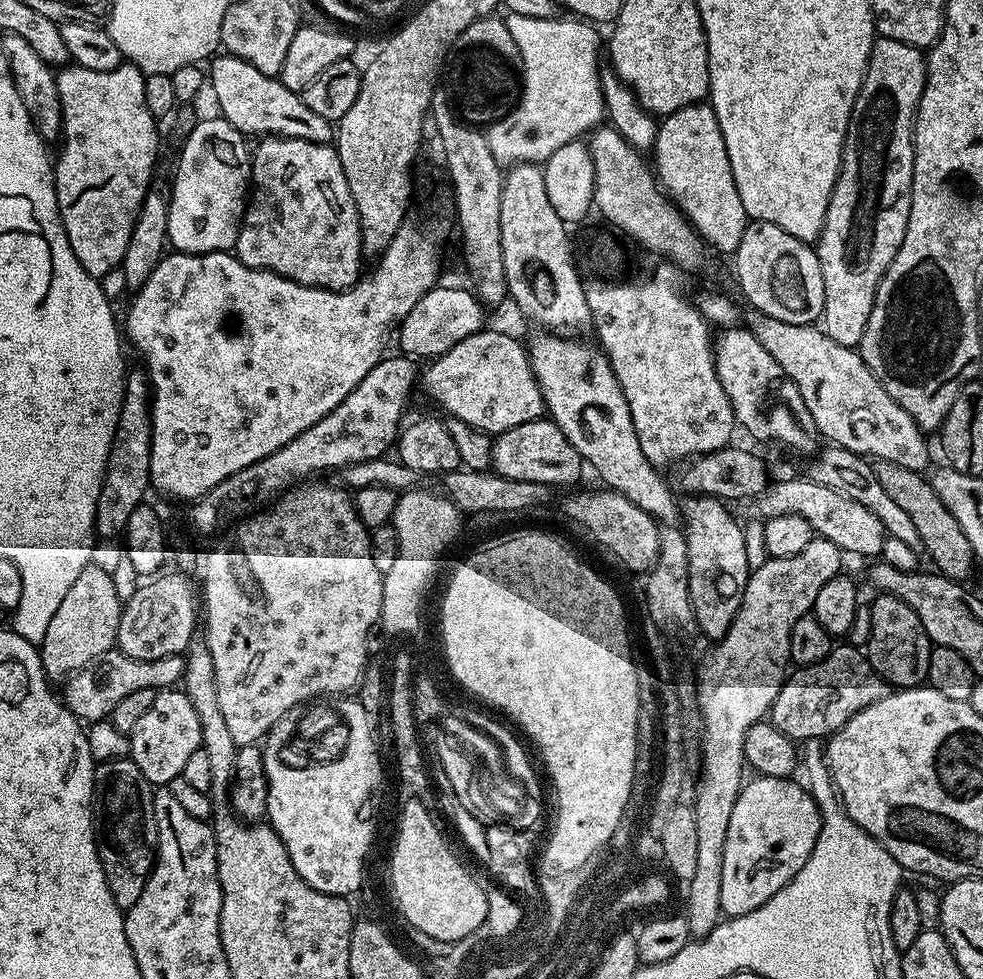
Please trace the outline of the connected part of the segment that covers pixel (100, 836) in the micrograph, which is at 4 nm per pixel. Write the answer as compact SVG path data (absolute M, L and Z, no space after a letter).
M130 758L127 760L101 760L95 765L92 773L92 798L94 808L94 827L96 829L96 853L100 855L102 870L106 874L106 882L116 899L116 905L122 910L134 906L146 886L148 877L152 875L152 867L156 864L156 819L152 797L154 785L138 770L138 766Z

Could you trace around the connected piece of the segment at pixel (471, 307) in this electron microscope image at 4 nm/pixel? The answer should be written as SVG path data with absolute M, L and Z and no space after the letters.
M437 286L431 288L422 298L418 298L414 310L410 310L410 314L406 314L406 318L398 329L399 351L403 355L411 358L441 356L446 354L446 350L458 346L458 342L462 342L462 338L470 338L470 334L479 332L485 327L485 305L481 304L467 287L465 288Z

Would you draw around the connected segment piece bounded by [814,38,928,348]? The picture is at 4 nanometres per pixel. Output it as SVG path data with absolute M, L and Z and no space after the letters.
M883 38L877 39L872 45L868 68L864 71L864 81L856 95L852 116L848 120L840 155L840 173L830 194L820 239L814 244L816 256L822 266L824 283L822 331L831 340L838 342L838 346L856 348L862 342L862 334L866 334L866 322L870 322L870 310L874 306L880 280L886 274L898 246L902 246L912 201L916 157L914 125L927 80L928 66L925 53L921 49L906 42Z

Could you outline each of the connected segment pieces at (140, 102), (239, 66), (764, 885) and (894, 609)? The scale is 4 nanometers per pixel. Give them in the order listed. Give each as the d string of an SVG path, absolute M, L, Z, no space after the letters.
M121 62L114 70L64 66L56 72L58 94L64 111L60 157L54 160L56 201L74 258L78 258L87 272L97 278L123 265L136 215L140 213L140 203L153 187L152 171L156 168L160 136L156 133L157 117L152 116L150 106L146 106L144 77L135 64L127 62Z
M220 54L211 64L210 92L212 88L216 95L216 104L220 107L219 115L229 124L233 124L239 132L249 137L256 136L255 138L298 138L319 144L327 144L333 139L333 121L314 114L314 110L306 106L303 95L289 90L279 78L262 74L262 70L250 66L250 62L237 56Z
M757 775L754 779L756 780L750 781L751 779L749 779L741 787L738 798L734 802L734 814L730 814L730 826L726 830L726 854L722 854L722 906L720 907L720 911L725 917L750 914L750 910L758 910L758 906L762 906L762 902L770 902L770 898L774 898L774 894L778 894L778 890L782 890L782 886L789 884L794 878L794 874L798 874L798 870L802 870L806 858L810 858L810 854L814 850L814 842L818 842L820 833L820 807L814 802L814 798L808 793L808 789L803 783L795 784L795 779L792 778L784 779L764 775Z
M880 594L875 598L877 600L870 604L872 636L866 645L866 655L872 668L897 689L923 685L928 679L928 663L933 645L918 614L914 614L914 610L910 610L910 606L906 606L906 602L897 596Z

